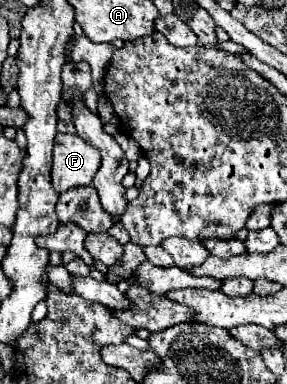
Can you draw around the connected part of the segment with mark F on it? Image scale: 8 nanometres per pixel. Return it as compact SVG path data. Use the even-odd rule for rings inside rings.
M57 134L53 146L53 188L65 192L93 182L101 164L101 152L77 134Z

